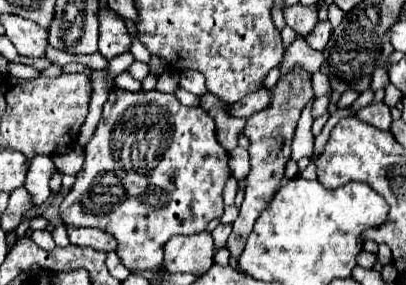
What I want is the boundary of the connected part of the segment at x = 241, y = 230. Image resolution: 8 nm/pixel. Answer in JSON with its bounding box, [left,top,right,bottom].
[228,66,314,258]

